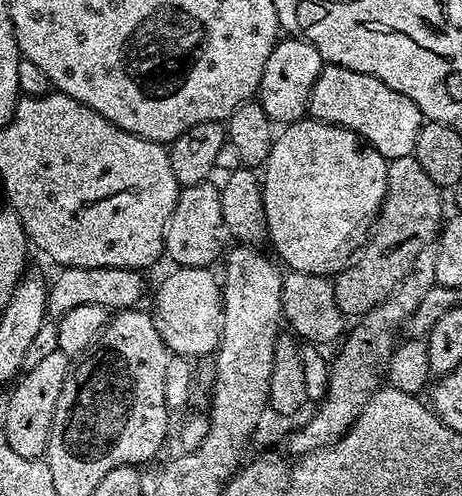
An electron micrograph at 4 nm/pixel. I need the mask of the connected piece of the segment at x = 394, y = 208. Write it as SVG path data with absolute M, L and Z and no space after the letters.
M413 155L387 163L386 196L382 200L382 210L366 237L366 243L332 280L336 306L340 306L344 315L357 318L384 302L384 298L388 298L388 290L392 290L404 274L408 274L408 266L412 266L416 254L420 254L426 244L435 243L444 220L441 195L438 184L424 174L420 162L416 162Z

